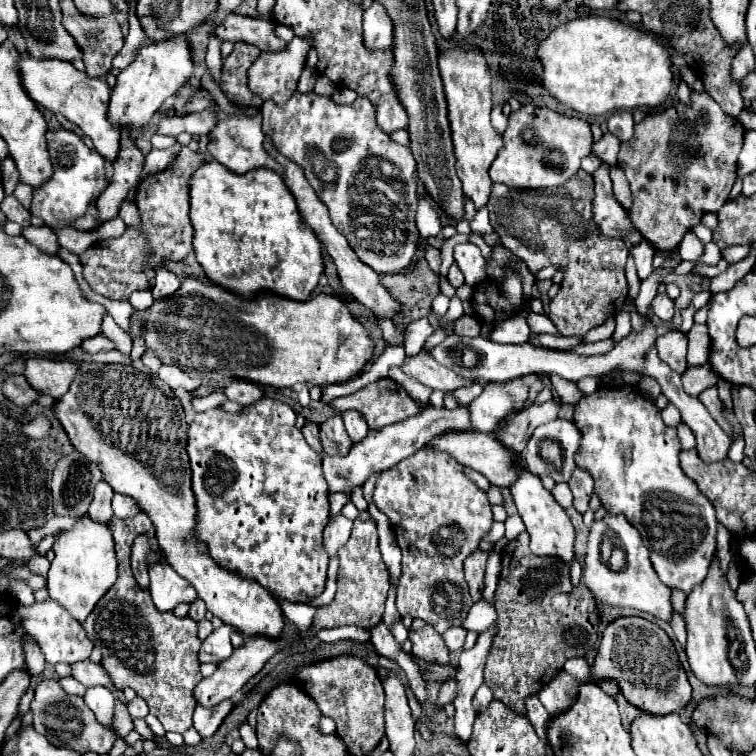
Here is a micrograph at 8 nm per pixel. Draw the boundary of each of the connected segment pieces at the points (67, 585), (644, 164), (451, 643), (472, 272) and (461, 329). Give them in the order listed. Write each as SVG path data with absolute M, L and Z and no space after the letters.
M83 516L77 520L77 524L71 530L65 530L59 536L55 536L53 552L55 560L51 562L47 576L49 596L57 600L63 608L67 608L75 620L85 622L85 618L91 614L101 596L117 580L119 562L115 558L113 536L107 524L99 524L93 522L89 516Z
M693 92L691 106L675 104L663 112L649 114L639 124L635 124L633 138L621 144L617 166L625 172L633 192L633 208L629 216L635 228L653 248L677 248L685 232L699 224L703 214L717 212L725 204L727 194L731 192L731 186L737 178L737 156L743 146L743 136L743 126L739 126L735 118L721 112L721 106L707 92Z
M453 626L449 628L445 634L443 634L443 640L445 640L445 646L449 652L455 652L455 650L461 650L463 642L465 642L465 630L461 626Z
M471 242L457 244L455 246L455 262L463 272L467 286L475 288L477 284L487 280L487 268L485 268L487 262L475 244L471 244Z
M463 315L454 323L454 332L462 337L477 337L480 335L480 330L480 322L474 316Z

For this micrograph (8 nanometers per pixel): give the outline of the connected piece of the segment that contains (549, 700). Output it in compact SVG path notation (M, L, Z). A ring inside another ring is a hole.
M561 670L537 695L550 715L558 715L569 708L569 704L573 704L573 696L577 696L579 686L581 682Z

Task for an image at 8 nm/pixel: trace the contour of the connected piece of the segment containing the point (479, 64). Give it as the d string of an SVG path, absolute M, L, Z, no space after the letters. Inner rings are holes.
M457 48L449 50L443 56L439 56L439 70L445 84L447 104L449 104L449 122L453 130L453 144L455 144L455 156L457 156L457 176L463 184L463 194L473 200L475 210L483 208L489 200L493 180L489 178L487 170L491 162L495 160L497 152L503 148L501 134L491 126L489 114L491 114L491 74L485 64L485 58L481 50L477 48Z

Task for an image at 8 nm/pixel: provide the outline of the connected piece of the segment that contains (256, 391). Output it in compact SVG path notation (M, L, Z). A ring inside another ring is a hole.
M233 380L223 392L229 400L239 402L241 406L249 406L249 404L257 402L259 398L263 398L263 390L257 384L243 382L243 380Z

